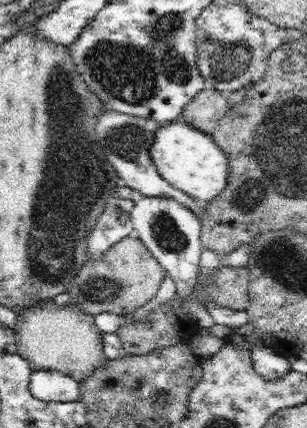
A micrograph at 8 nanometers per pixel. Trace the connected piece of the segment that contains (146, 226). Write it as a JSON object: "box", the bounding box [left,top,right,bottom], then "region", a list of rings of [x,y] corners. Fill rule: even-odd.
{"box":[130,196,215,330],"region":[[[143,196],[135,202],[130,216],[134,236],[139,237],[148,251],[165,269],[166,274],[175,282],[176,293],[182,301],[182,306],[196,320],[195,328],[206,330],[215,324],[204,304],[197,302],[197,298],[193,296],[193,289],[197,284],[201,253],[203,253],[202,241],[200,240],[202,225],[199,217],[175,199],[153,196]]]}

